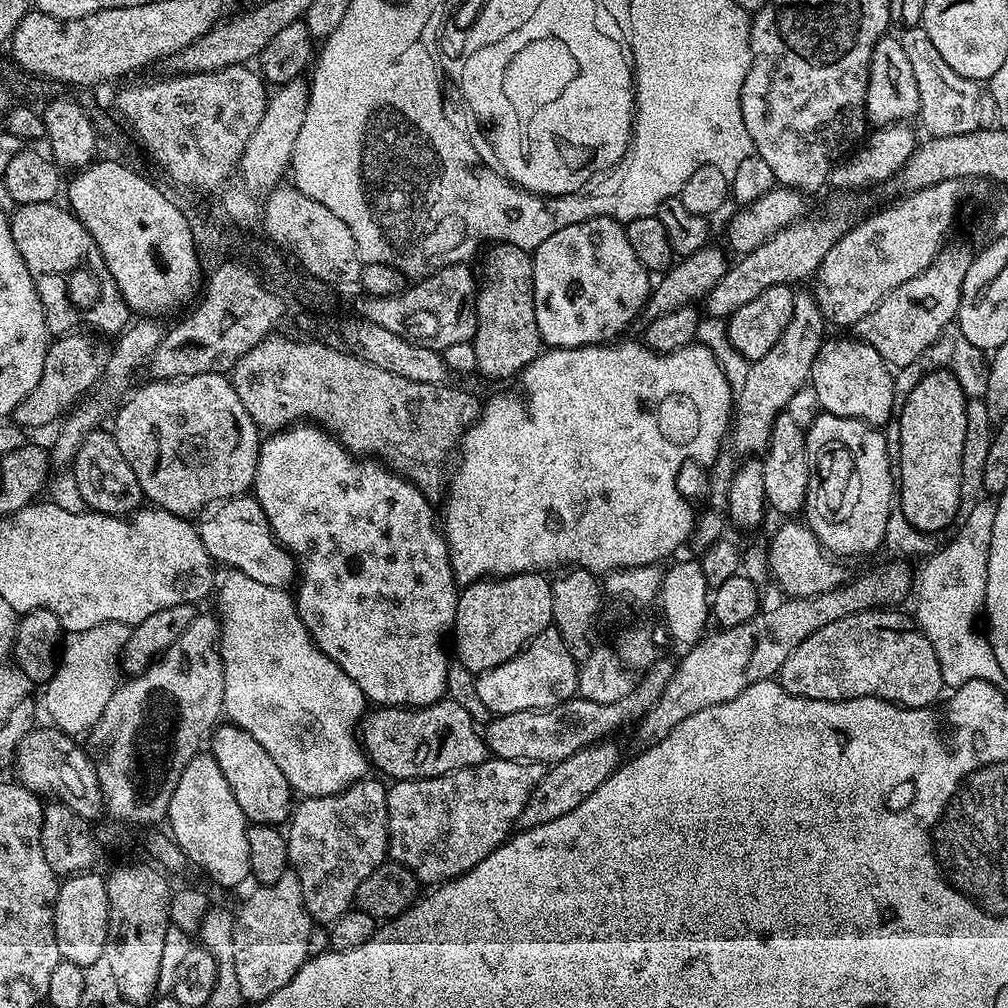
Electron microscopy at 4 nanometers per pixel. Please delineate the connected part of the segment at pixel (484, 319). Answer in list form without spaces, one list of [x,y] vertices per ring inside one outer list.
[[[493,243],[492,248],[488,252],[488,257],[484,260],[484,280],[479,285],[476,293],[476,336],[470,343],[474,346],[474,354],[476,355],[476,366],[479,375],[490,376],[496,380],[508,380],[517,375],[530,362],[534,362],[534,358],[540,355],[542,351],[542,341],[538,334],[538,322],[534,318],[534,266],[532,265],[532,252],[526,248],[519,248],[513,244]]]

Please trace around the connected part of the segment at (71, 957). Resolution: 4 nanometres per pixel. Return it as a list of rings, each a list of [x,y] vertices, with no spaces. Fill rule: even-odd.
[[[96,870],[67,877],[59,885],[54,910],[54,934],[58,938],[60,959],[74,962],[85,970],[91,964],[104,960],[104,947],[108,933],[108,885]]]

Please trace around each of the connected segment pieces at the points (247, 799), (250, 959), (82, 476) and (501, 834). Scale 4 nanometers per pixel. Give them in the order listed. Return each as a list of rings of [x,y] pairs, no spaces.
[[[231,722],[221,723],[213,731],[211,744],[210,754],[214,762],[218,762],[218,770],[226,774],[226,782],[230,782],[230,790],[234,790],[234,802],[242,806],[242,814],[248,819],[249,825],[283,825],[291,817],[294,793],[286,782],[286,774],[274,766],[274,758],[270,758],[270,754],[266,754],[266,750],[258,746],[258,741],[246,734],[246,730]]]
[[[289,871],[278,882],[266,884],[263,886],[253,887],[253,892],[244,900],[244,905],[240,909],[235,909],[234,915],[234,974],[238,974],[238,987],[242,989],[242,998],[245,1002],[255,1002],[270,998],[286,982],[298,974],[298,970],[308,959],[307,942],[309,941],[310,932],[313,928],[314,921],[309,916],[306,906],[302,902],[302,886],[298,882],[295,872]]]
[[[97,430],[82,438],[82,446],[78,446],[78,454],[72,460],[70,471],[77,480],[85,509],[101,512],[104,516],[127,518],[141,507],[145,495],[138,486],[138,478],[134,478],[134,470],[130,470],[130,462],[122,458],[115,435],[111,431],[104,431]]]
[[[489,758],[478,766],[425,780],[398,780],[388,788],[388,856],[406,866],[424,886],[439,886],[468,872],[508,839],[546,768],[533,760]]]

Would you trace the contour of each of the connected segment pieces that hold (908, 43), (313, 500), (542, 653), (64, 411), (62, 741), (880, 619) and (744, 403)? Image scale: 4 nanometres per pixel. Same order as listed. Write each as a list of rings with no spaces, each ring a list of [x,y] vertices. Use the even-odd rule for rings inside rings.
[[[922,26],[903,29],[898,39],[902,42],[902,50],[910,67],[914,70],[914,82],[918,82],[918,102],[920,111],[918,120],[924,123],[928,136],[957,136],[967,132],[975,132],[981,127],[980,120],[980,88],[981,85],[970,78],[962,78],[958,70],[953,70],[946,58],[938,54],[934,42],[930,42],[930,34]]]
[[[297,422],[261,439],[254,495],[262,506],[276,539],[296,561],[298,579],[294,584],[294,599],[310,638],[316,643],[318,650],[326,654],[326,658],[338,662],[338,666],[342,666],[342,670],[346,670],[350,678],[354,678],[354,686],[362,690],[365,701],[385,708],[425,708],[445,699],[450,656],[444,653],[444,635],[447,637],[451,633],[452,624],[456,621],[458,585],[450,566],[448,542],[438,523],[437,513],[436,516],[432,513],[433,501],[426,499],[411,482],[393,472],[387,464],[371,458],[353,456],[337,442],[331,432],[325,432],[311,422]]]
[[[549,626],[546,630],[542,630],[542,634],[534,637],[514,658],[502,662],[502,666],[494,666],[490,670],[479,673],[475,677],[476,688],[483,705],[492,714],[505,716],[515,712],[541,712],[543,708],[553,708],[577,695],[577,667],[578,661],[570,654],[560,631],[554,626]]]
[[[73,330],[57,335],[49,343],[46,358],[42,362],[42,378],[38,378],[38,386],[34,386],[34,390],[26,394],[26,398],[11,414],[11,419],[16,424],[25,430],[44,428],[52,423],[55,425],[91,393],[88,391],[95,384],[101,383],[110,352],[95,339],[99,340],[87,331]]]
[[[38,726],[25,736],[19,744],[19,749],[14,757],[15,767],[19,767],[17,781],[24,788],[46,798],[52,797],[55,801],[70,806],[74,813],[89,822],[95,821],[95,816],[103,815],[104,807],[101,798],[101,786],[98,782],[97,772],[93,768],[91,757],[85,747],[73,735],[66,734],[53,726]]]
[[[869,610],[859,612],[846,618],[838,618],[838,622],[830,622],[830,626],[822,626],[822,630],[814,630],[782,662],[778,679],[780,685],[790,694],[798,698],[814,698],[815,700],[853,700],[873,696],[879,700],[889,700],[901,708],[930,708],[941,699],[940,691],[946,685],[942,678],[942,670],[938,666],[938,658],[934,654],[934,646],[920,631],[915,619],[904,610]]]
[[[797,291],[794,314],[790,314],[790,322],[786,322],[782,338],[778,338],[778,342],[774,342],[773,348],[767,354],[762,354],[762,358],[747,365],[744,385],[741,388],[739,385],[734,400],[734,419],[730,425],[730,444],[732,440],[741,457],[752,458],[767,449],[774,422],[787,409],[790,398],[794,398],[794,394],[798,394],[798,390],[809,383],[814,358],[826,339],[824,328],[826,321],[820,313],[815,295],[811,291]]]

